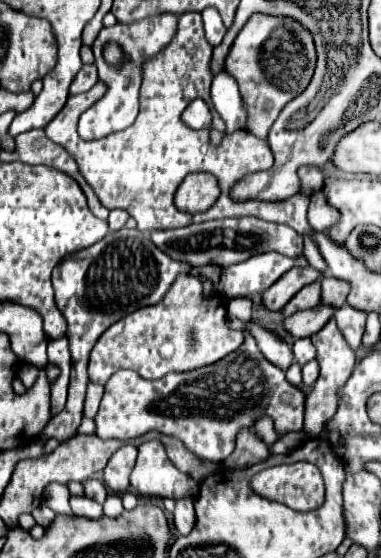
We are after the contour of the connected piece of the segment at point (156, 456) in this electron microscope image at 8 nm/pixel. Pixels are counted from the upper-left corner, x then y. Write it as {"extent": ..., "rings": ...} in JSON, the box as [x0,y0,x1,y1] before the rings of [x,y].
{"extent":[130,440,198,500],"rings":[[[150,440],[138,446],[130,486],[140,496],[160,496],[172,500],[194,498],[198,494],[198,482],[174,468],[160,440]]]}

